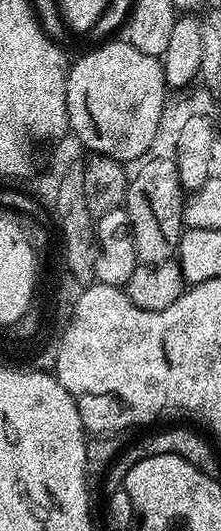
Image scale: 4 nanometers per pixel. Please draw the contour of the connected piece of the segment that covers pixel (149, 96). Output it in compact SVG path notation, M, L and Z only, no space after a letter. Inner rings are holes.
M120 42L120 44L105 44L77 61L72 61L65 78L65 97L67 98L67 114L69 128L87 147L89 152L98 156L109 156L113 160L128 162L140 161L150 151L160 128L160 115L167 103L167 85L158 57L145 54L135 46Z

